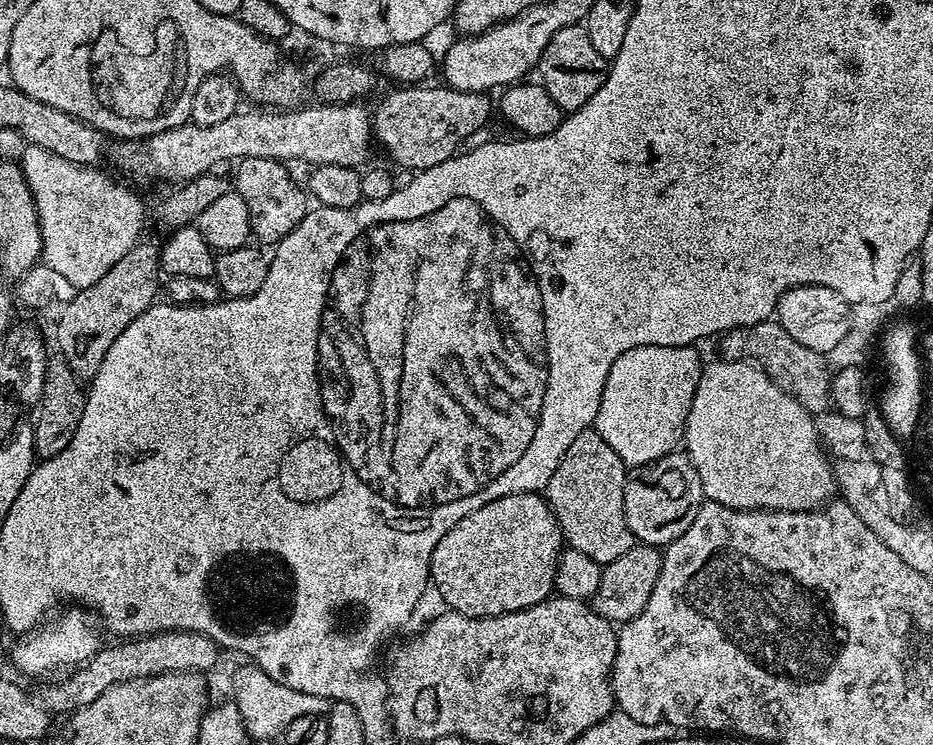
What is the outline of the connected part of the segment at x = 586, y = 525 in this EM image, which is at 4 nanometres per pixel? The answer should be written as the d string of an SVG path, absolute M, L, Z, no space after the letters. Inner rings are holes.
M590 427L570 442L570 450L562 454L562 462L558 462L558 470L554 470L546 489L548 505L552 507L567 547L582 550L582 554L594 558L594 562L602 566L626 554L634 543L624 513L625 475L626 465L622 458L610 450L610 442L606 442L595 427Z

